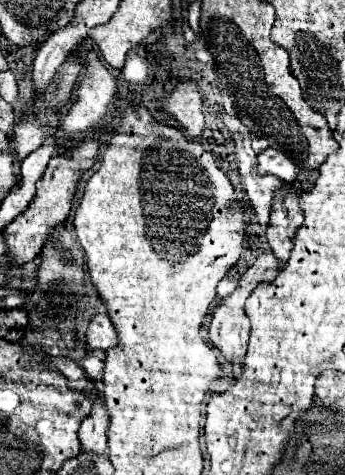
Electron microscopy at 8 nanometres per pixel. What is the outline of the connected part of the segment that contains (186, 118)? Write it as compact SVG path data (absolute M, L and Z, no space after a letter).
M181 80L173 92L163 98L161 110L167 112L187 138L197 138L203 132L203 112L201 112L201 94L195 84Z

